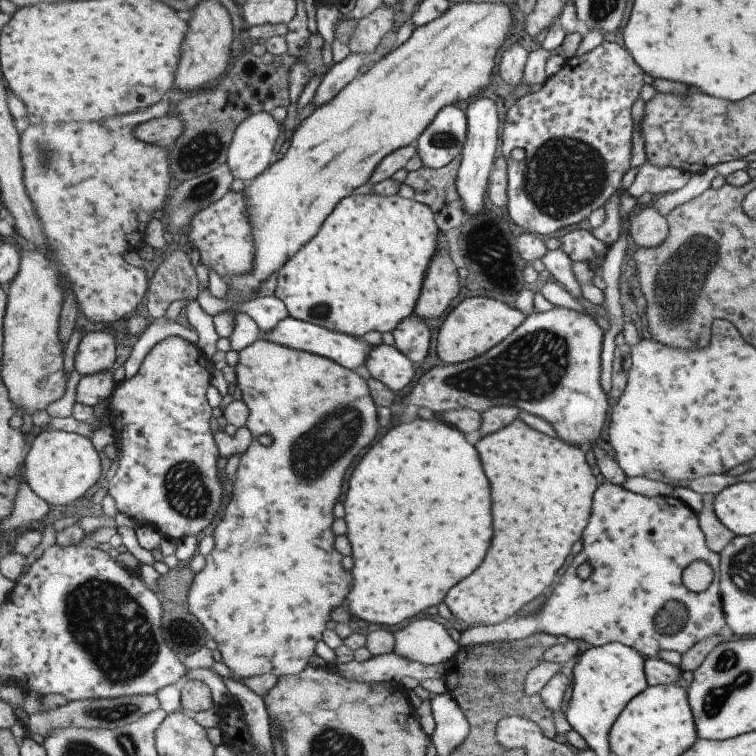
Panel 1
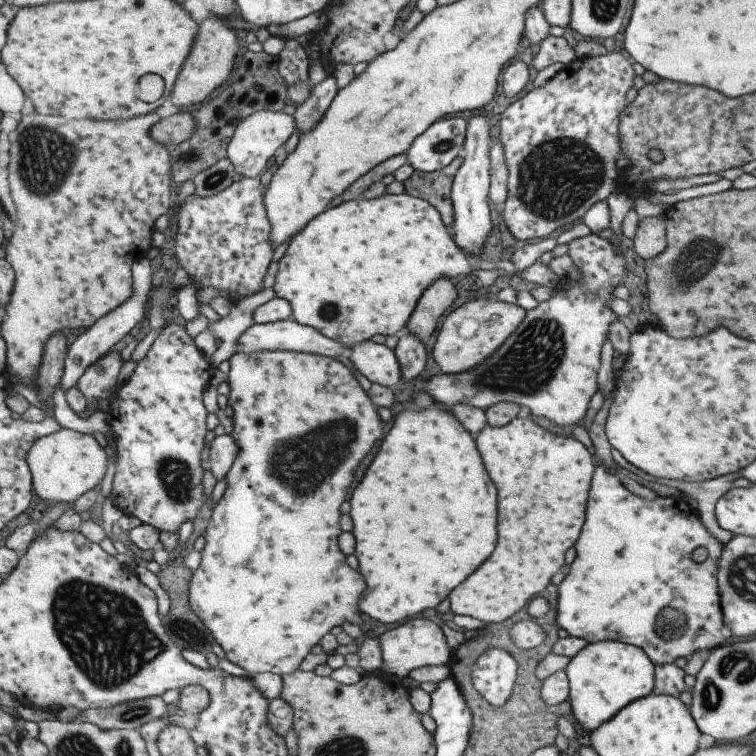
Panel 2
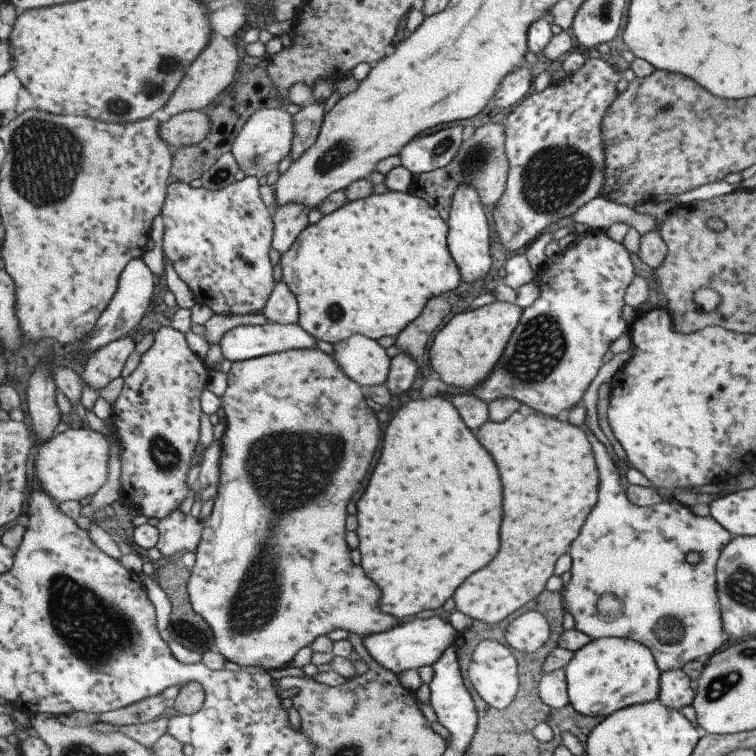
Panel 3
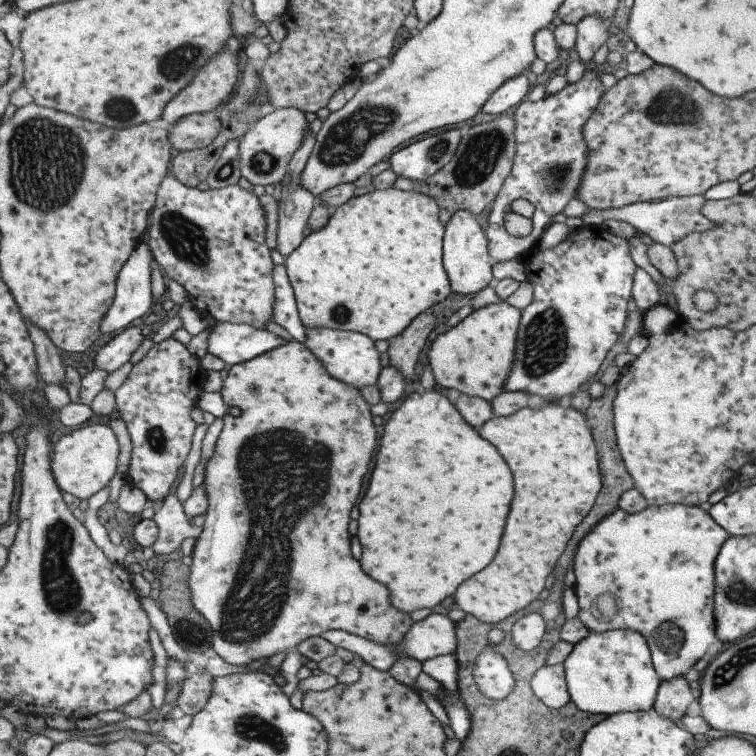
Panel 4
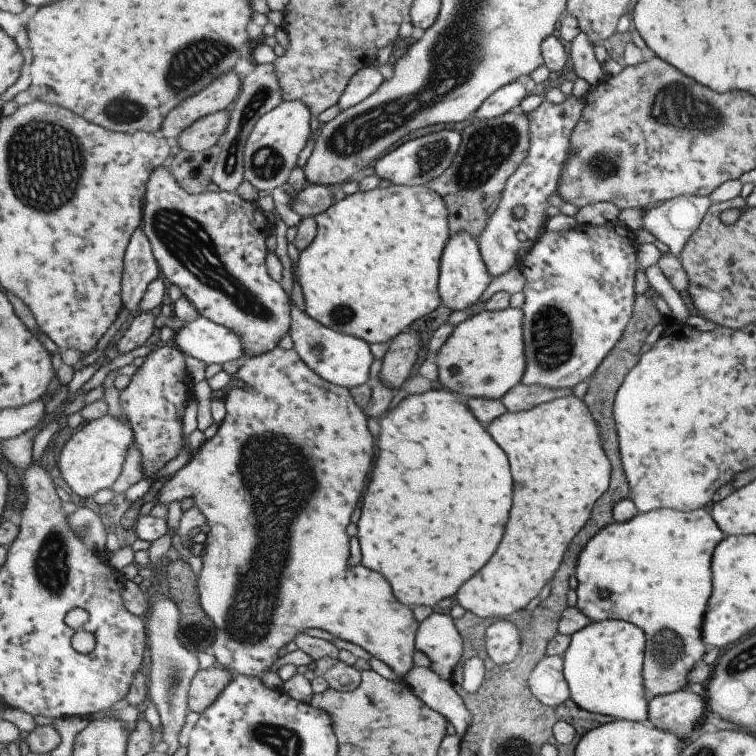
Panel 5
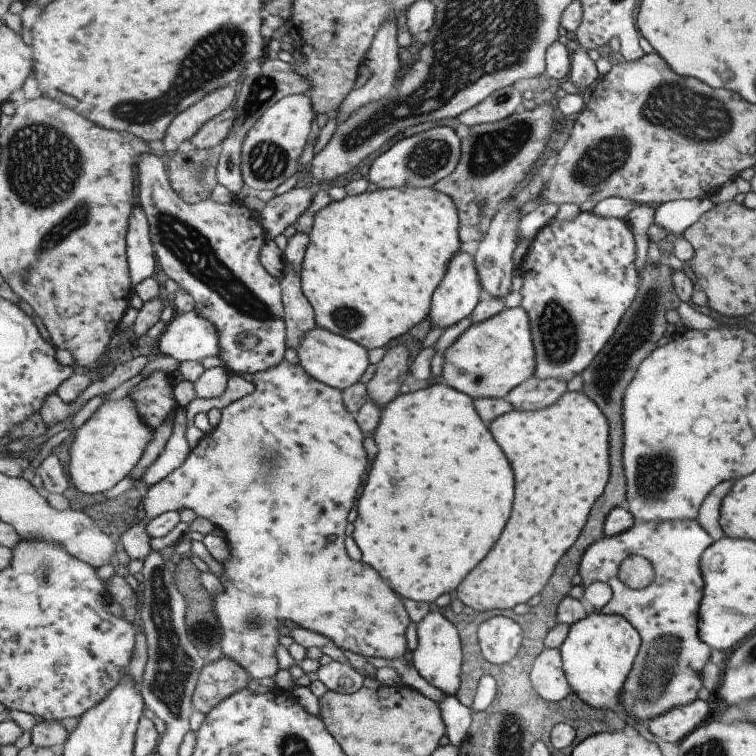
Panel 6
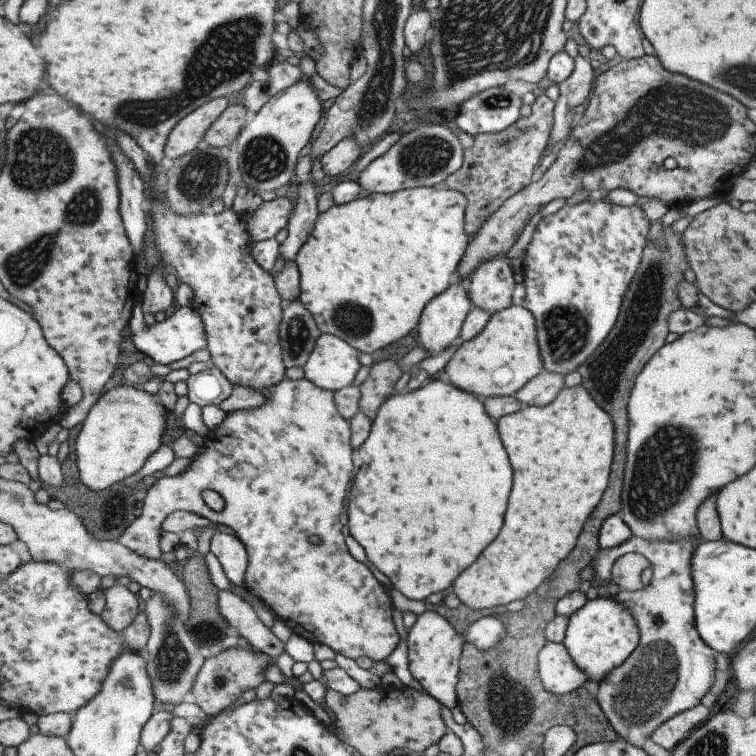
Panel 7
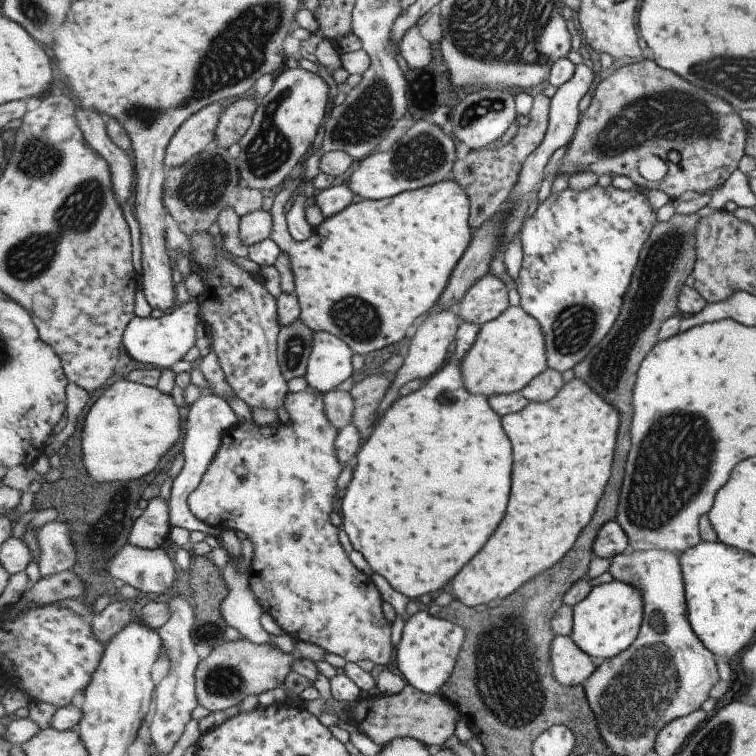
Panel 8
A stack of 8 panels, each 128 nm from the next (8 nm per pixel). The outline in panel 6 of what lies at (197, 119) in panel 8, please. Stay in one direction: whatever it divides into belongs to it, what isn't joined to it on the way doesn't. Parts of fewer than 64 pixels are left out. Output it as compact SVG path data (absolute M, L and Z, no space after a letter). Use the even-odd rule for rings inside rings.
M225 86L211 92L200 102L181 112L168 128L163 141L165 151L179 150L181 144L191 138L209 121L227 111L235 100L235 88Z

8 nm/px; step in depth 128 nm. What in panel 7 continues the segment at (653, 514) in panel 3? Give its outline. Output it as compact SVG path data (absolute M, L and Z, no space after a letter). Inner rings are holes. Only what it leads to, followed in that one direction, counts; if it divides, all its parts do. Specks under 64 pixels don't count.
M631 534L624 544L601 549L593 560L591 585L598 587L600 597L618 601L627 610L640 635L638 646L627 656L627 661L599 685L597 693L598 702L616 732L638 748L662 723L698 706L714 683L713 650L701 641L694 626L690 561L699 544L692 537L648 540ZM627 553L638 553L649 562L652 578L642 590L623 591L614 586L614 565ZM601 582L607 582L608 586L601 586Z

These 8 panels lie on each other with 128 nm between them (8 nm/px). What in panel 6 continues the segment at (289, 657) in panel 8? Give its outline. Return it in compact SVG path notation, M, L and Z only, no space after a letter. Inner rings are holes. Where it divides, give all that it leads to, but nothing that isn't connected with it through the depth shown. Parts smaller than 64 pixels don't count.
M229 658L208 663L201 672L192 699L194 708L206 716L223 700L245 689L250 680L250 675Z

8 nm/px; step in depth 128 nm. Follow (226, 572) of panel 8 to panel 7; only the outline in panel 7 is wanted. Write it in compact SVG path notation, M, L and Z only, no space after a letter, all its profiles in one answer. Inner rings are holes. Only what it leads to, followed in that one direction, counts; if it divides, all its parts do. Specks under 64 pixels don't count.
M219 590L218 598L222 616L226 618L233 631L245 638L255 650L273 659L285 652L285 644L273 634L271 628L267 628L259 620L255 610L243 598L225 590Z

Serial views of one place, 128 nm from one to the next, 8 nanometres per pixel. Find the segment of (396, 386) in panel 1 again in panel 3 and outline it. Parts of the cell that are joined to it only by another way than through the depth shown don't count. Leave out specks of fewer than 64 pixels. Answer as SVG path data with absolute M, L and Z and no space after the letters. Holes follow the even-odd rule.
M363 334L333 344L331 356L351 380L369 387L386 384L393 360L377 340Z

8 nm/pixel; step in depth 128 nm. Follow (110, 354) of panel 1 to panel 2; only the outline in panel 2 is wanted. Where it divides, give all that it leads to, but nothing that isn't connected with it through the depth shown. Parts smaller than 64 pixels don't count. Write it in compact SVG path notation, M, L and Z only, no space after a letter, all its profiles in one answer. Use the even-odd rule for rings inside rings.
M147 258L135 261L134 267L132 268L135 294L131 298L127 298L122 304L119 304L117 310L109 312L107 316L103 316L103 318L95 322L91 328L77 336L69 345L69 352L67 352L67 358L65 358L65 372L63 372L63 378L61 378L58 386L63 393L77 386L77 383L81 380L83 374L85 374L87 368L93 366L103 356L107 356L115 348L115 344L119 344L123 340L123 336L127 336L145 318L145 307L147 302L149 302L151 292L153 292L151 276L154 270L151 268L151 263L151 260Z

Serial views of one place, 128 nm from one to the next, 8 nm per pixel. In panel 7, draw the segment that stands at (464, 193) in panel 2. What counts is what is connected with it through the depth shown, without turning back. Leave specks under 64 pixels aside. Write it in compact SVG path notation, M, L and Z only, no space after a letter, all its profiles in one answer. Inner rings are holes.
M457 278L451 287L442 294L439 294L423 312L421 323L419 324L419 341L422 348L430 352L429 356L436 356L444 351L447 346L456 343L458 336L462 335L463 326L467 318L474 310L474 302L471 301L469 292L469 282Z

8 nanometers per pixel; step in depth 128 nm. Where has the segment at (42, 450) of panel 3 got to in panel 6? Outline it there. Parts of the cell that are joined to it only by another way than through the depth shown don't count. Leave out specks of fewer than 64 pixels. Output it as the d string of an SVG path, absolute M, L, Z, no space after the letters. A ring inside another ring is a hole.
M129 394L126 398L103 403L76 432L69 451L70 481L81 493L103 494L119 484L153 440L154 431L142 422L134 401Z

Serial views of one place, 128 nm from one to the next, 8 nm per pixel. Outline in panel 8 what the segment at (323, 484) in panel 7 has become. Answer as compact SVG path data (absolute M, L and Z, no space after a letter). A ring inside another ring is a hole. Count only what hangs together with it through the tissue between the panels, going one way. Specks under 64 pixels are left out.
M308 385L303 391L288 393L284 401L285 410L290 415L290 422L287 422L287 424L279 422L272 426L262 426L255 422L253 424L244 421L239 422L238 425L226 433L215 459L210 463L209 469L202 477L200 486L189 494L188 506L195 516L207 522L211 527L221 528L221 530L233 530L253 543L254 555L249 572L251 589L264 611L271 615L291 638L317 645L327 652L339 655L345 661L356 663L359 660L368 659L377 665L387 666L391 662L393 652L397 650L397 647L393 646L393 638L391 638L391 634L393 634L393 630L391 630L392 623L387 620L385 610L383 610L385 598L372 578L367 576L365 572L361 572L351 562L349 554L345 552L345 548L343 548L343 544L339 540L339 530L337 530L337 526L333 524L331 519L333 510L335 510L335 498L342 496L342 491L339 491L337 484L339 484L339 476L341 476L343 465L340 461L338 446L336 445L341 432L328 417L324 398L325 394L315 391ZM157 496L150 500L148 507L141 517L135 520L129 534L129 544L146 550L158 550L163 546L167 536L167 524L169 522L170 498L165 500L163 496Z

